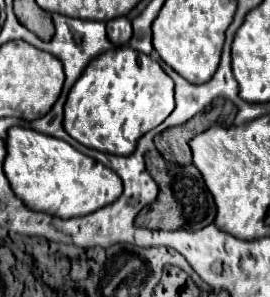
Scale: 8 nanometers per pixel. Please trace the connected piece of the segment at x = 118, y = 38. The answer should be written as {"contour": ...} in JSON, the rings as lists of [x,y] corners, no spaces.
{"contour":[[[125,17],[107,21],[107,35],[113,45],[117,45],[117,47],[127,45],[127,41],[131,39],[131,23]]]}

